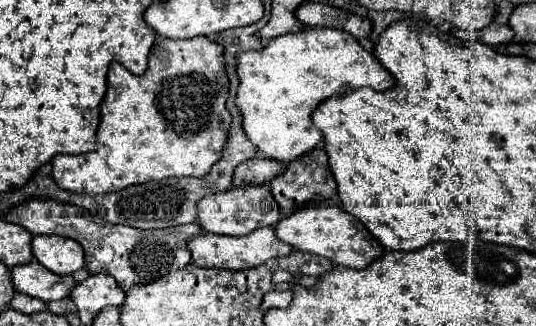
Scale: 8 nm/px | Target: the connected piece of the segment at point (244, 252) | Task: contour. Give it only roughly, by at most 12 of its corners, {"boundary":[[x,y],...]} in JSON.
{"boundary":[[260,227],[242,237],[202,233],[190,253],[200,267],[250,269],[292,247]]}

